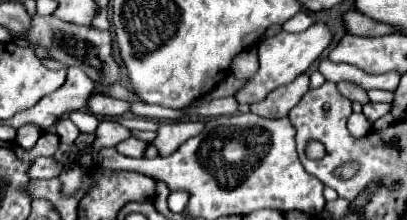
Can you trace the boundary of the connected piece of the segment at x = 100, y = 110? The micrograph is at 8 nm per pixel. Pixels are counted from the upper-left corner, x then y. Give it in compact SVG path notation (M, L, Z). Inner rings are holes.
M93 94L93 98L87 102L87 108L97 116L123 116L129 112L129 102L105 94Z

